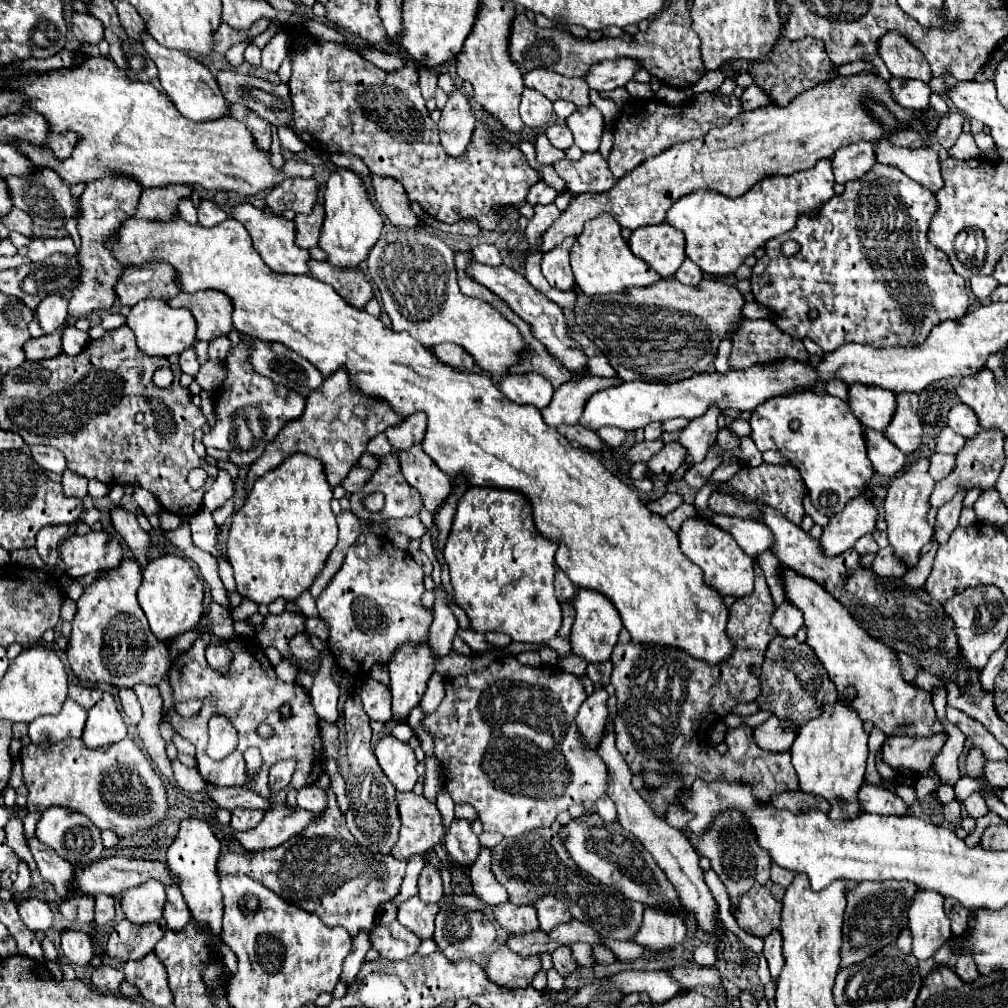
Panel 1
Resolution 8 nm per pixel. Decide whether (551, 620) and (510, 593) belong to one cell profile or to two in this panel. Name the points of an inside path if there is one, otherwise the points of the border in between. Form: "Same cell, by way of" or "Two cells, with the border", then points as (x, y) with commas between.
Same cell, by way of (529, 610)

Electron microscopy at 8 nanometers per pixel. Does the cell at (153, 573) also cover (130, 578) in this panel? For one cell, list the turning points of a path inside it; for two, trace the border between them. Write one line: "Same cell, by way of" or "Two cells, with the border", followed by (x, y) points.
Two cells, with the border (142, 568), (142, 583), (137, 591), (137, 599), (141, 609), (143, 609), (144, 614), (147, 616), (148, 626), (151, 630)

